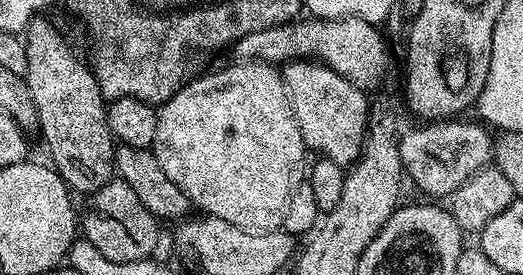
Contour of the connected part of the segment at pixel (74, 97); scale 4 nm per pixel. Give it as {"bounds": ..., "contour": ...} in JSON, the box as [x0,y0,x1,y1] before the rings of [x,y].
{"bounds":[22,17,116,196],"contour":[[[47,17],[33,18],[22,37],[26,44],[26,72],[24,79],[34,96],[34,108],[38,112],[38,134],[44,137],[48,145],[51,165],[60,174],[68,189],[83,196],[91,196],[98,188],[113,181],[116,165],[116,146],[108,123],[108,108],[104,93],[96,75],[87,61],[80,59],[68,47],[67,42],[56,31],[55,26],[47,22]]]}

